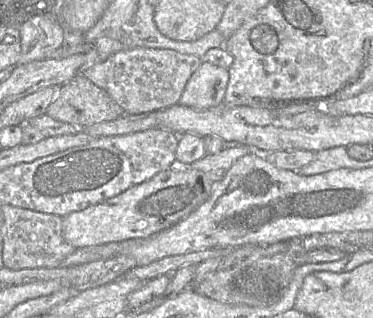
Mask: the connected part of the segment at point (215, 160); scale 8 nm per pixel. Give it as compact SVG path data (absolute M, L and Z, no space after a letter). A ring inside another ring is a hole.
M241 144L233 148L223 148L216 154L206 154L203 158L193 162L188 167L202 172L214 183L224 177L235 161L250 152L248 146Z

